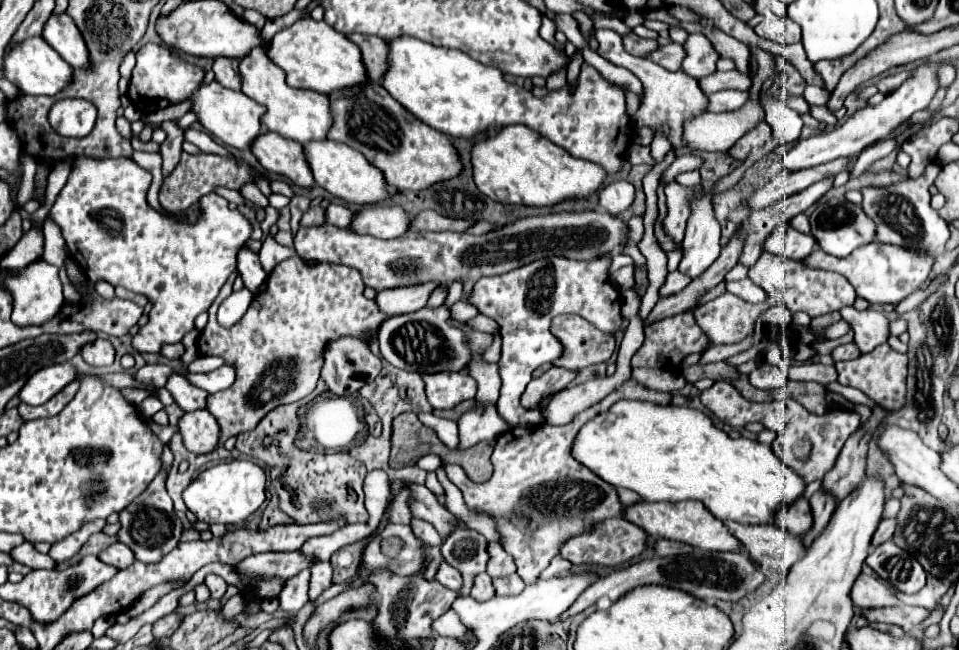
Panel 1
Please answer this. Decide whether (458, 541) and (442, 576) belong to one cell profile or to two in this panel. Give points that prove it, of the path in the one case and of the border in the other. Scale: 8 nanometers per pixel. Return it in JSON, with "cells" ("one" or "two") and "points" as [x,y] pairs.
{"cells":"two","points":[[443,560],[447,564],[453,566],[453,568],[456,568],[463,577],[463,585],[461,591],[458,594]]}

